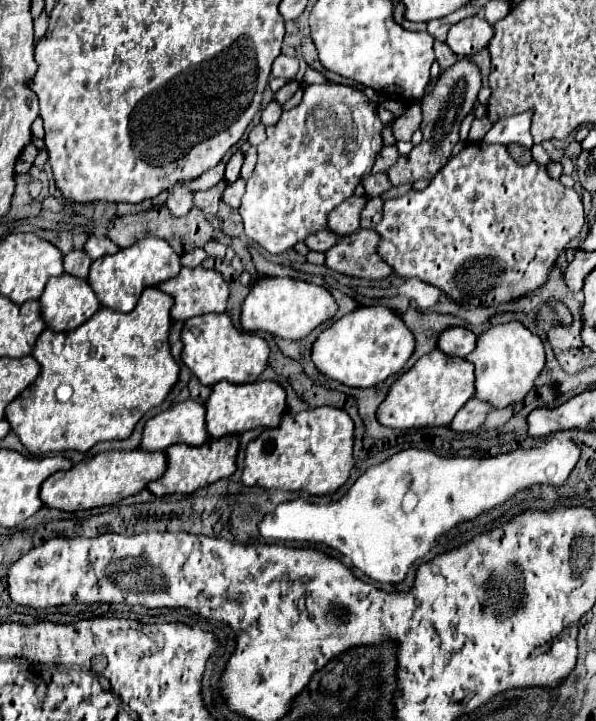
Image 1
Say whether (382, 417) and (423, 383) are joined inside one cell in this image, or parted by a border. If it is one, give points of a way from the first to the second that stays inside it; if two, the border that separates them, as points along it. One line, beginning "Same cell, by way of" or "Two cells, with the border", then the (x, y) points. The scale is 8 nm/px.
Same cell, by way of (383, 415)

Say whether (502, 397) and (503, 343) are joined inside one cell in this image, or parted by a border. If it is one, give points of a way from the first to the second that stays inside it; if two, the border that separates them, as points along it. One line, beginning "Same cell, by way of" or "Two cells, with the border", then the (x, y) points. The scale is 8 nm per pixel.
Same cell, by way of (500, 370)

